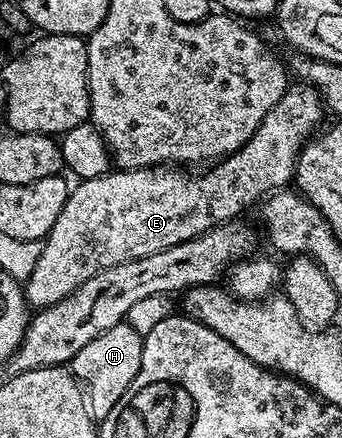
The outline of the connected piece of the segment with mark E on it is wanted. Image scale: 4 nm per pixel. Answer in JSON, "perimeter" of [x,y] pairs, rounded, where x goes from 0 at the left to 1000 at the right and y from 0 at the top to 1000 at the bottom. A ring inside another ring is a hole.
{"perimeter":[[[904,192],[868,194],[839,194],[830,219],[819,219],[784,265],[772,265],[760,292],[749,292],[743,308],[687,352],[664,352],[658,361],[629,368],[611,384],[594,386],[602,390],[582,406],[567,397],[541,397],[532,384],[442,379],[433,388],[333,384],[304,402],[237,409],[228,425],[208,432],[187,484],[164,493],[152,530],[123,553],[123,582],[105,598],[105,612],[94,612],[94,630],[73,637],[79,692],[99,703],[164,694],[295,616],[538,557],[538,548],[561,548],[649,507],[693,500],[716,470],[740,461],[763,463],[781,447],[845,427],[860,381],[871,377],[871,352],[909,308],[944,285],[947,263],[947,235],[930,208]]]}

